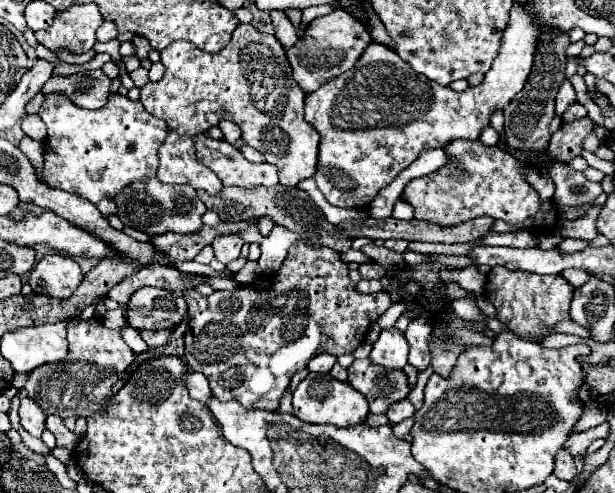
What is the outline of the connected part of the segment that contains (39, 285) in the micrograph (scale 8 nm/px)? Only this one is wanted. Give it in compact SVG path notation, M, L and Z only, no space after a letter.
M62 254L42 258L30 272L30 286L38 294L54 298L68 298L82 282L80 266Z

